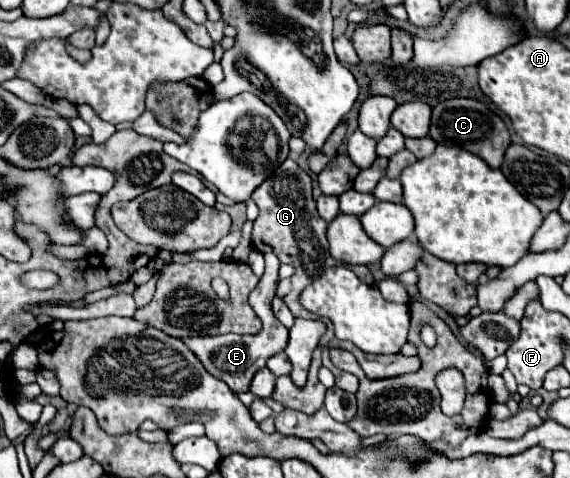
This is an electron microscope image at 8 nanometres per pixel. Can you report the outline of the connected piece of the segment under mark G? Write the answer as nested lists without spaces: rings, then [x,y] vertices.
[[[287,158],[265,182],[253,192],[253,200],[259,206],[259,218],[253,224],[253,248],[259,252],[273,252],[279,262],[287,262],[295,266],[295,276],[289,280],[279,280],[277,296],[289,306],[295,318],[307,318],[307,320],[321,320],[327,327],[325,334],[321,336],[321,342],[329,342],[334,338],[334,328],[332,322],[317,314],[309,314],[301,304],[297,302],[301,290],[313,282],[313,278],[319,278],[325,268],[343,264],[337,262],[329,254],[325,230],[327,222],[319,218],[315,200],[311,196],[311,178],[307,172],[303,172],[295,160]]]

